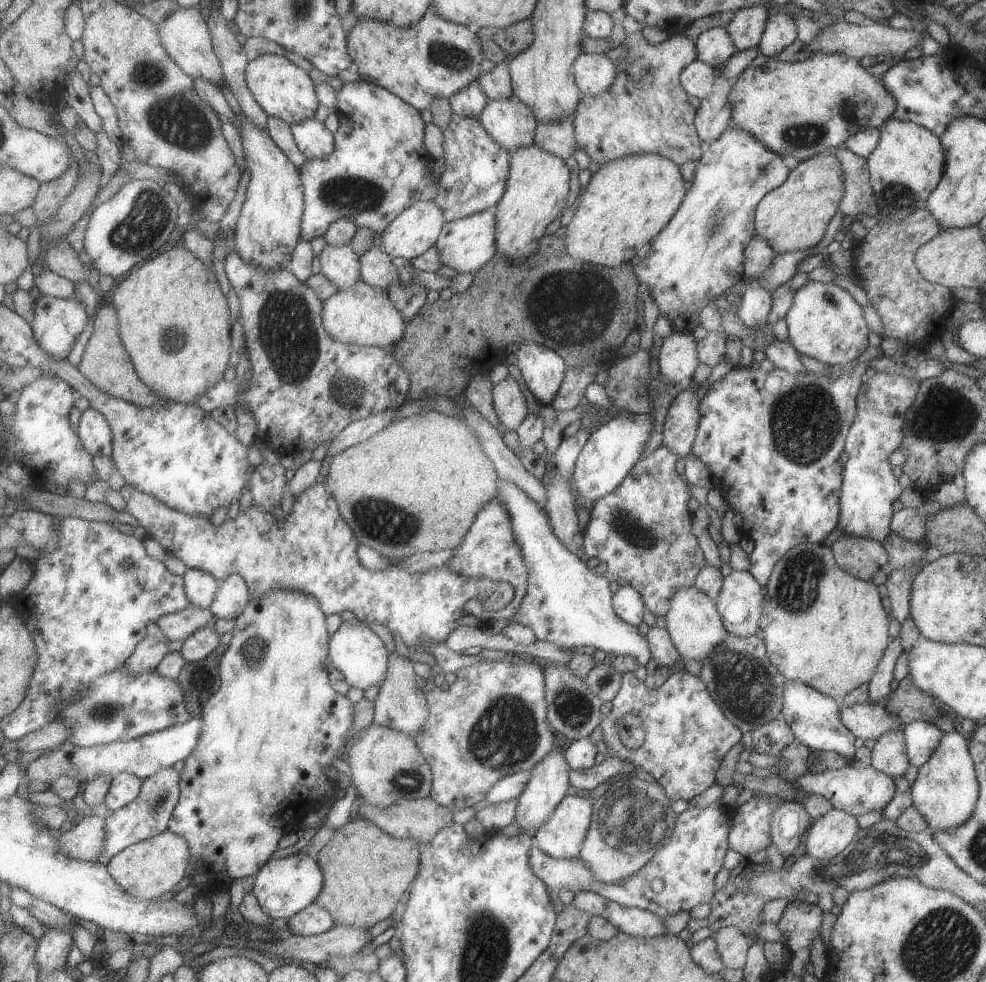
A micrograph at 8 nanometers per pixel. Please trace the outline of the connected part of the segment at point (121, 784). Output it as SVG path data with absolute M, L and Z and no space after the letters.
M125 772L120 776L115 776L106 802L110 813L123 809L138 800L144 786L145 780L135 774Z

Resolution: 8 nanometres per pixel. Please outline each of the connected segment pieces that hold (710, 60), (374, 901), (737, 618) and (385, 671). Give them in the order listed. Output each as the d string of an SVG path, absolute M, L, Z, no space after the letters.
M714 27L701 33L696 40L696 58L716 68L734 56L737 48L726 27Z
M368 818L352 820L338 829L332 842L325 845L318 856L322 868L325 869L326 888L317 903L330 911L337 925L370 930L383 920L392 918L400 901L411 890L412 884L421 875L422 853L422 844L417 840L399 839L392 836L382 826L378 826L376 822Z
M733 570L723 577L723 587L716 603L727 632L739 637L759 635L758 622L766 599L764 588L749 570Z
M344 621L342 628L331 637L331 658L354 688L365 691L373 686L382 686L390 678L391 652L386 642L368 624Z

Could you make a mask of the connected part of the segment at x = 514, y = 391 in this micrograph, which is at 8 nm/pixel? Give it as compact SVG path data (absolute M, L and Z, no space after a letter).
M514 376L494 386L494 406L506 427L517 432L532 414L524 388Z

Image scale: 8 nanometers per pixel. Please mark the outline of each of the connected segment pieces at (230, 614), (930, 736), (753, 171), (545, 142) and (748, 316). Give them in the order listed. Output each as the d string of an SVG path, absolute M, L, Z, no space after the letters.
M232 575L222 582L216 603L211 609L218 619L237 619L246 612L251 600L252 593L244 576Z
M926 721L911 722L903 727L904 738L910 765L920 768L930 760L935 748L938 748L944 731L934 723Z
M729 123L718 140L708 144L703 156L696 163L694 178L687 184L688 189L680 208L657 234L657 239L651 243L648 256L635 267L638 280L647 284L650 296L659 308L659 314L669 320L674 331L693 333L698 326L702 326L700 310L743 280L744 251L755 235L758 203L766 193L784 184L789 174L790 170L781 156L766 148L746 130L732 126L732 123Z
M573 119L540 124L536 145L566 160L578 152L577 132Z
M746 287L738 316L746 326L756 327L768 320L773 307L773 292L762 287Z

